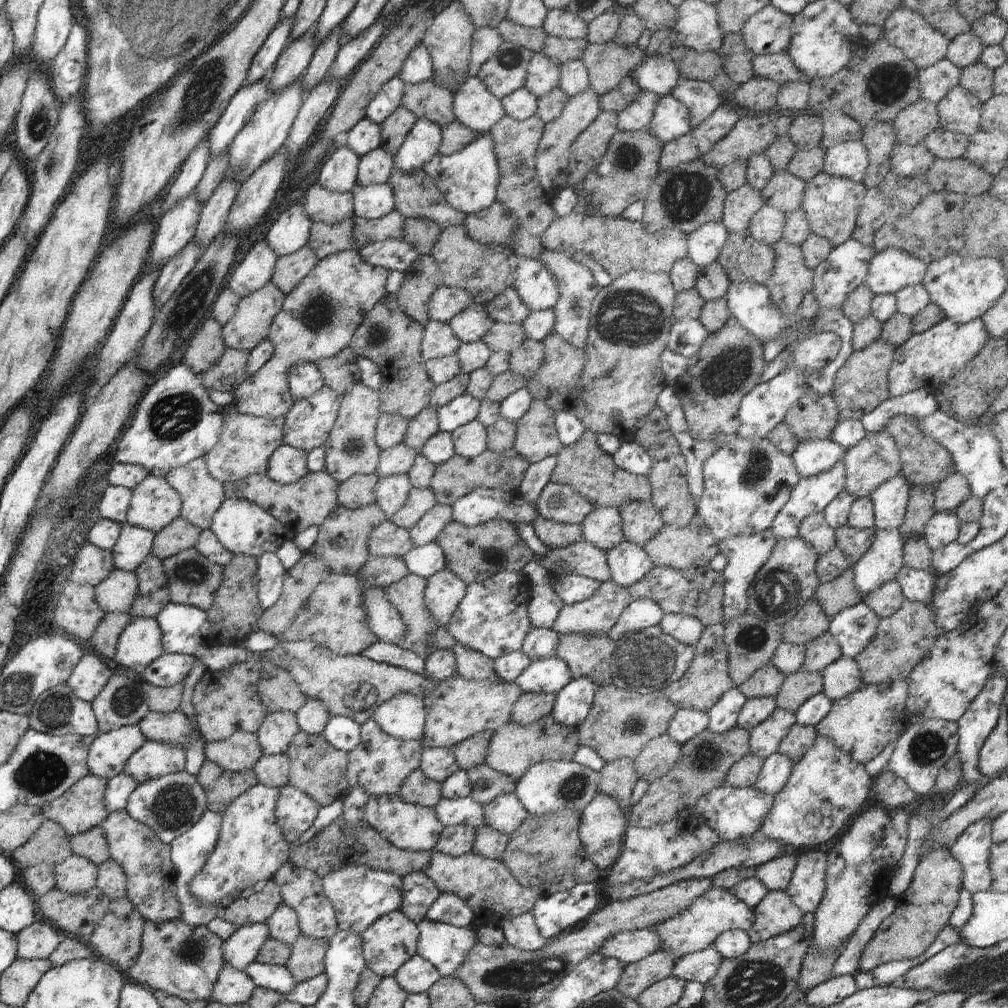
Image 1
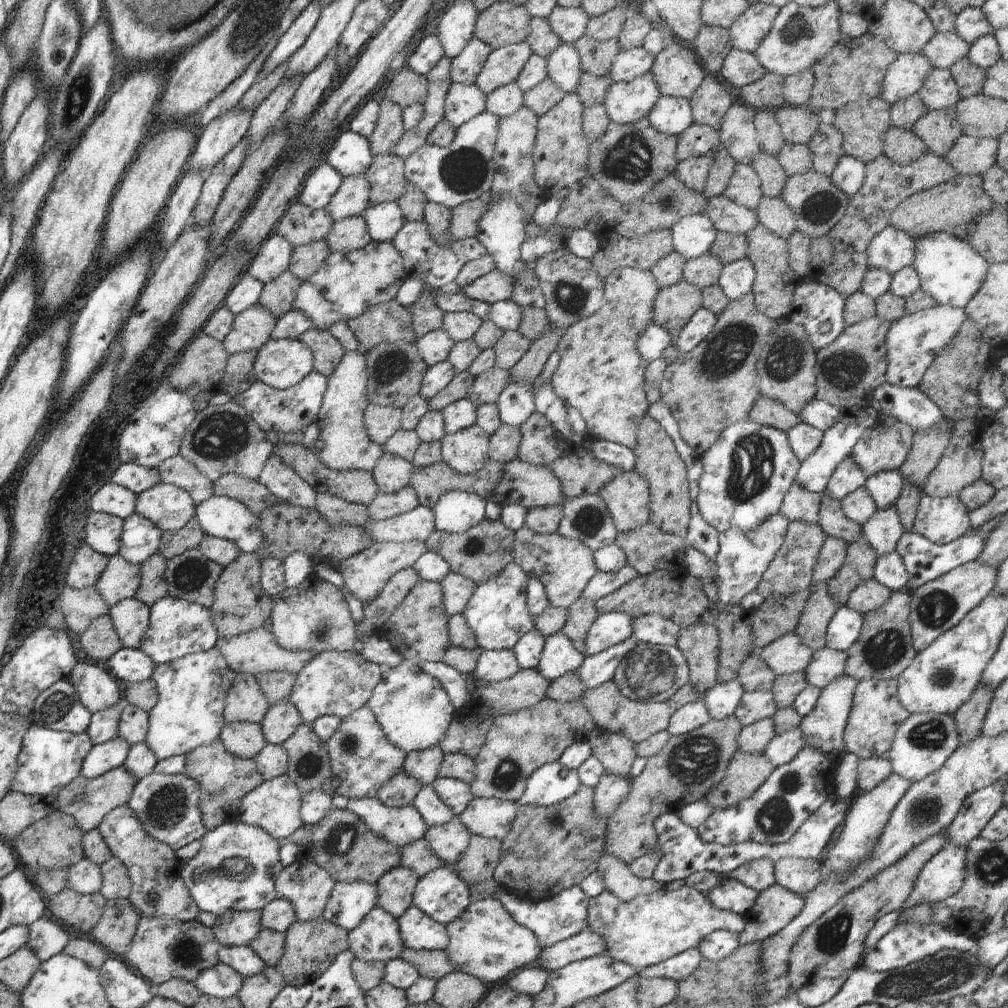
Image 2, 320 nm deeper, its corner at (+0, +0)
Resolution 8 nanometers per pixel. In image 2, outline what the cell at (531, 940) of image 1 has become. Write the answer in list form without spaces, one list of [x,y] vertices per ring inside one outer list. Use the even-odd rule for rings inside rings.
[[[482,898],[466,907],[466,910],[445,925],[449,938],[445,948],[447,959],[456,971],[471,974],[483,983],[500,982],[510,972],[533,965],[541,951],[536,935],[520,926],[502,906],[500,901]]]

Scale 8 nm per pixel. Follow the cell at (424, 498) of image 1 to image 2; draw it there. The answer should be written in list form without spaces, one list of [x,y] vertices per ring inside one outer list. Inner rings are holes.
[[[408,484],[395,493],[380,493],[367,505],[369,516],[381,521],[413,511],[419,505],[416,491]]]

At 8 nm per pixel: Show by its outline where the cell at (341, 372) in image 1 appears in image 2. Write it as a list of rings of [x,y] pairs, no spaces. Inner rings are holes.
[[[314,327],[303,332],[298,339],[312,351],[313,370],[329,378],[346,351],[340,341],[327,330],[318,330]]]

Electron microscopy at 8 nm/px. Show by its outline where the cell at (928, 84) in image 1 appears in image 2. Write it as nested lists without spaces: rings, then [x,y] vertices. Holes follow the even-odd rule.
[[[897,53],[897,59],[892,61],[891,66],[886,71],[881,98],[893,105],[899,100],[912,96],[920,90],[920,87],[923,87],[928,73],[933,68],[934,66],[922,53]]]

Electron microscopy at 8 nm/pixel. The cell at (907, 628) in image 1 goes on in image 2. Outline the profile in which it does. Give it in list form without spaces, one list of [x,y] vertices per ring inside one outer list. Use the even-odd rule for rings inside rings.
[[[892,591],[890,598],[877,609],[863,615],[863,625],[858,640],[845,650],[845,674],[862,679],[897,679],[918,654],[912,646],[909,623],[911,591]]]

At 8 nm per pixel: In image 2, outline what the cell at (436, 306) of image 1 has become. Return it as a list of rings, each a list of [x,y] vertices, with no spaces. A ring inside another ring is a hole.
[[[492,269],[488,274],[477,278],[472,284],[458,289],[468,298],[484,301],[491,305],[496,301],[510,301],[515,288],[515,282],[498,269]]]

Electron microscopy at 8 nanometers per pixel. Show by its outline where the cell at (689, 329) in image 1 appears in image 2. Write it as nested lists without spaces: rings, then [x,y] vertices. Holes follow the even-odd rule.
[[[701,306],[684,325],[674,346],[682,353],[694,350],[712,332],[716,321],[717,315]]]

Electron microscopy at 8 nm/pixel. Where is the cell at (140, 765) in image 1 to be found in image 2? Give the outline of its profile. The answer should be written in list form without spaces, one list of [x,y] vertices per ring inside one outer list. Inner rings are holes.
[[[217,646],[156,664],[151,679],[156,683],[159,699],[149,712],[145,743],[158,760],[186,755],[196,747],[209,745],[219,738],[226,723],[223,717],[225,698],[236,675]]]

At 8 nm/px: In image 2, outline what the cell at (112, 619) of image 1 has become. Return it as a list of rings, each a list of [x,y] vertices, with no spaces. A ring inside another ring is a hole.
[[[109,614],[92,621],[88,630],[80,635],[80,644],[85,655],[105,661],[124,647]]]

